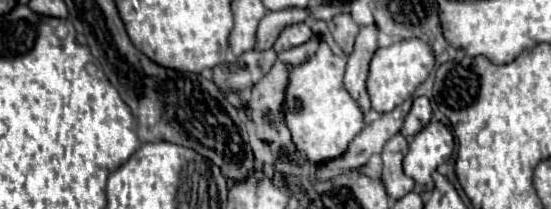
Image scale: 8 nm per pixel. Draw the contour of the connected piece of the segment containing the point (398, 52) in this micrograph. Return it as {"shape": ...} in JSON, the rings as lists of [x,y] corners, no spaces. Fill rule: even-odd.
{"shape":[[[405,39],[389,47],[377,49],[375,57],[371,59],[371,69],[369,69],[369,79],[367,79],[371,107],[379,113],[393,111],[407,97],[411,97],[411,93],[429,77],[433,67],[435,67],[433,49],[421,39]]]}

